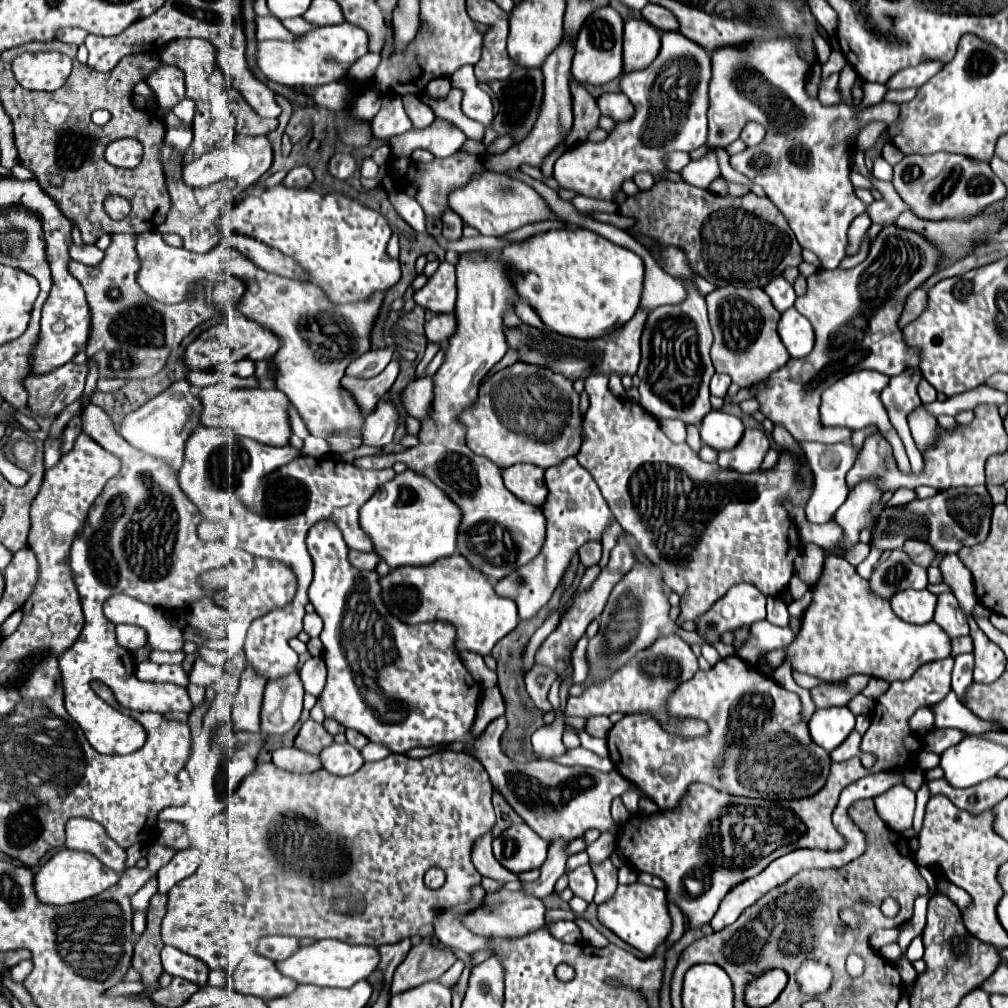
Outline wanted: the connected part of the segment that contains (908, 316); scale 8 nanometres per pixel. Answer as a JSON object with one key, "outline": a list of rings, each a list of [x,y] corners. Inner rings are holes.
{"outline":[[[917,288],[917,290],[913,290],[907,296],[903,314],[899,316],[899,322],[897,322],[899,328],[905,328],[911,320],[915,320],[923,312],[923,308],[925,308],[925,296],[927,296],[927,290],[923,290],[923,288]]]}

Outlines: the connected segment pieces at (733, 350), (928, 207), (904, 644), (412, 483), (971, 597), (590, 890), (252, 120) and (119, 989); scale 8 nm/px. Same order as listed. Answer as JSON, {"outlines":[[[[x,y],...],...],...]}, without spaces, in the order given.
{"outlines":[[[[725,286],[725,288],[717,288],[715,292],[707,294],[707,308],[709,308],[709,320],[711,320],[711,328],[713,328],[713,348],[711,348],[711,360],[715,366],[715,372],[719,374],[729,374],[731,380],[739,386],[739,388],[749,388],[753,384],[757,384],[759,380],[769,378],[771,372],[779,370],[791,356],[785,352],[785,346],[781,344],[781,338],[777,336],[777,320],[779,320],[779,312],[773,308],[769,296],[765,296],[765,292],[761,288],[735,288],[735,286]]],[[[949,152],[905,156],[893,166],[891,184],[909,206],[909,210],[923,220],[957,220],[979,216],[987,206],[1007,196],[1003,182],[993,174],[989,164]]],[[[825,556],[823,572],[811,592],[813,600],[803,614],[801,630],[787,654],[791,666],[799,672],[815,678],[839,680],[851,674],[867,674],[895,682],[909,680],[919,666],[947,658],[951,652],[951,640],[937,624],[927,622],[915,626],[897,618],[889,600],[873,596],[873,592],[869,592],[869,582],[839,556]]],[[[405,470],[397,474],[393,480],[385,482],[359,510],[359,526],[371,538],[373,552],[379,554],[391,568],[399,566],[425,566],[435,562],[437,558],[451,556],[455,552],[457,542],[457,524],[461,520],[459,508],[431,482],[413,470]]],[[[943,556],[939,570],[943,574],[943,584],[951,588],[961,610],[971,616],[973,606],[977,604],[977,598],[973,592],[973,578],[969,576],[969,570],[961,564],[957,556]]],[[[579,866],[577,870],[569,872],[569,888],[573,890],[575,896],[583,898],[585,902],[593,902],[595,894],[595,876],[591,872],[591,866]]],[[[235,94],[235,104],[233,104],[235,112],[235,132],[237,134],[249,134],[249,136],[259,136],[259,134],[269,134],[277,128],[277,120],[267,120],[257,116],[249,104],[245,104],[245,100],[241,100],[241,96]]],[[[123,982],[123,984],[119,984],[119,986],[115,986],[115,988],[111,988],[107,994],[131,994],[131,992],[145,992],[145,986],[141,984],[141,982]]]]}

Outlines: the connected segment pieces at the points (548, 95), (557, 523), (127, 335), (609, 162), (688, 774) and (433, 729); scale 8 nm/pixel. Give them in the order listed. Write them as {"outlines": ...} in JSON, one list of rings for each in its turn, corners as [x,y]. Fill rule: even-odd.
{"outlines":[[[[563,36],[561,44],[557,46],[557,50],[553,50],[553,54],[547,56],[547,60],[543,62],[541,70],[545,76],[545,96],[543,96],[543,106],[541,106],[541,114],[537,118],[537,124],[531,132],[531,136],[527,136],[527,140],[523,140],[521,144],[509,148],[507,152],[499,154],[499,156],[485,156],[485,166],[487,170],[495,170],[495,172],[507,172],[517,170],[521,164],[529,164],[535,168],[543,166],[543,160],[557,148],[563,144],[563,138],[567,136],[567,132],[573,126],[573,110],[571,110],[571,90],[569,90],[569,80],[571,80],[571,58],[575,54],[575,44],[571,36]]],[[[569,456],[569,458],[563,460],[561,464],[557,464],[557,466],[553,466],[553,468],[547,468],[547,470],[545,470],[545,484],[547,484],[549,494],[547,494],[547,500],[545,500],[545,504],[541,506],[541,510],[543,510],[545,520],[547,520],[547,538],[545,538],[545,544],[543,544],[541,552],[539,552],[529,564],[519,566],[517,570],[513,570],[509,576],[501,578],[501,580],[493,586],[499,596],[509,598],[509,600],[513,600],[513,602],[517,604],[517,608],[519,608],[519,618],[521,618],[521,620],[533,618],[533,616],[549,602],[553,590],[557,588],[559,580],[563,578],[563,574],[565,574],[565,570],[567,570],[567,566],[569,566],[573,554],[577,552],[577,548],[581,548],[581,546],[583,546],[585,542],[589,542],[589,540],[601,540],[601,534],[603,534],[605,526],[607,526],[609,520],[613,518],[613,514],[611,514],[607,502],[603,500],[603,496],[601,496],[601,492],[599,492],[599,488],[597,488],[597,484],[595,484],[595,480],[593,480],[593,476],[577,462],[575,456]]],[[[115,234],[99,266],[85,266],[75,260],[69,262],[69,272],[81,282],[91,312],[91,336],[85,348],[85,370],[89,372],[89,362],[93,360],[97,362],[99,376],[103,378],[131,380],[157,374],[161,366],[165,368],[167,364],[175,336],[177,342],[181,342],[195,326],[219,314],[219,308],[213,308],[201,298],[189,298],[181,304],[147,300],[145,292],[133,280],[139,272],[135,240],[137,236],[133,234]]],[[[665,32],[657,60],[647,70],[629,72],[621,78],[621,90],[635,106],[633,118],[619,122],[609,138],[599,144],[585,142],[565,150],[555,162],[553,176],[567,190],[597,200],[613,200],[621,184],[637,172],[663,172],[665,166],[661,158],[665,154],[675,150],[691,152],[707,142],[709,80],[711,54],[681,36],[681,32]]],[[[739,656],[721,658],[711,670],[707,672],[699,670],[689,682],[679,684],[677,690],[667,700],[667,712],[669,716],[687,716],[703,720],[709,726],[709,732],[697,738],[683,738],[665,732],[651,712],[635,712],[619,720],[607,736],[609,758],[613,766],[617,766],[623,778],[631,780],[643,792],[647,792],[647,796],[661,810],[677,806],[681,794],[687,792],[691,782],[705,782],[717,790],[735,796],[769,798],[769,800],[809,798],[817,794],[827,782],[831,758],[827,750],[823,750],[811,740],[799,696],[787,692],[773,678],[765,676],[759,668],[753,668]],[[739,776],[749,776],[749,788],[741,786]]],[[[319,520],[317,524],[313,524],[307,532],[307,550],[313,558],[313,564],[315,564],[315,578],[311,582],[311,588],[309,588],[309,602],[313,604],[315,612],[321,618],[323,618],[323,632],[321,632],[321,642],[323,642],[323,658],[325,658],[325,664],[327,664],[327,684],[323,688],[323,692],[319,694],[319,704],[325,712],[325,718],[333,718],[337,720],[341,726],[345,728],[351,728],[351,730],[357,730],[359,734],[363,734],[369,742],[377,742],[377,744],[383,744],[387,746],[391,752],[395,754],[407,754],[411,748],[417,748],[417,746],[435,746],[439,742],[473,742],[477,736],[471,736],[469,730],[473,726],[473,720],[475,720],[475,710],[477,710],[477,700],[479,700],[479,694],[481,694],[481,686],[475,682],[475,678],[467,672],[467,668],[463,666],[457,650],[453,648],[453,640],[455,640],[455,628],[447,622],[425,622],[425,624],[419,624],[419,626],[407,626],[403,624],[401,620],[397,620],[395,616],[389,614],[389,610],[385,610],[383,606],[383,600],[381,600],[381,584],[379,584],[379,576],[377,572],[361,572],[357,568],[353,568],[347,560],[347,544],[341,536],[341,530],[331,522],[331,520]]]]}

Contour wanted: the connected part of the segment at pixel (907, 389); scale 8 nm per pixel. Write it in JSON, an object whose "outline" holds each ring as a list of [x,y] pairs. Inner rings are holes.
{"outline":[[[907,368],[901,376],[893,376],[889,380],[889,386],[885,388],[885,392],[881,392],[881,400],[883,400],[883,404],[889,412],[891,424],[895,426],[899,438],[905,444],[905,450],[907,450],[907,456],[911,460],[911,470],[913,472],[921,470],[923,460],[921,460],[921,454],[919,454],[919,450],[915,446],[915,440],[909,432],[907,416],[917,406],[921,406],[921,400],[919,394],[917,394],[917,386],[919,386],[921,378],[923,376],[921,376],[919,368]]]}

